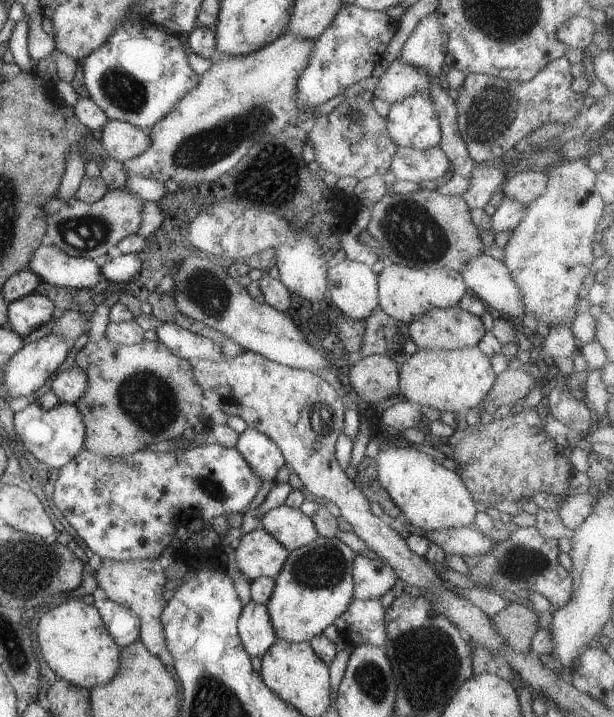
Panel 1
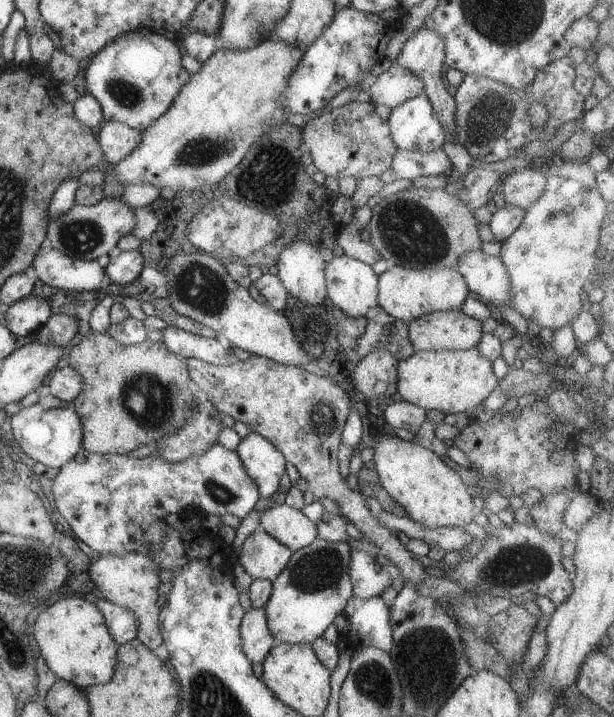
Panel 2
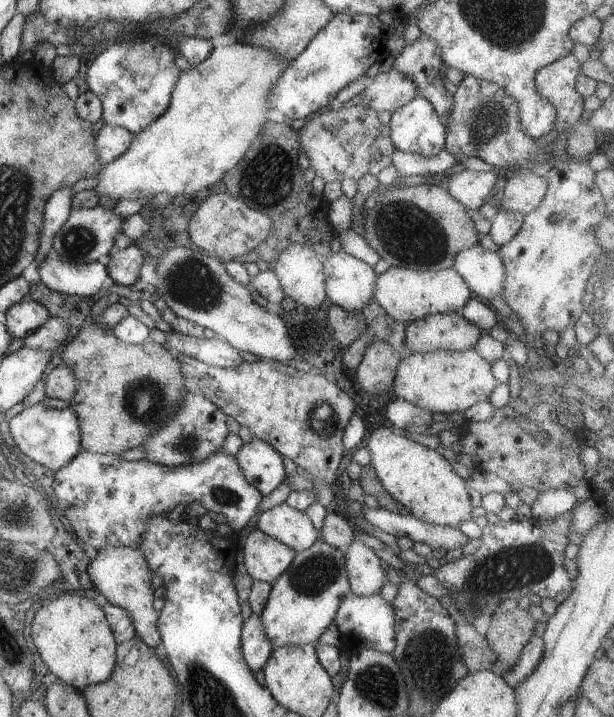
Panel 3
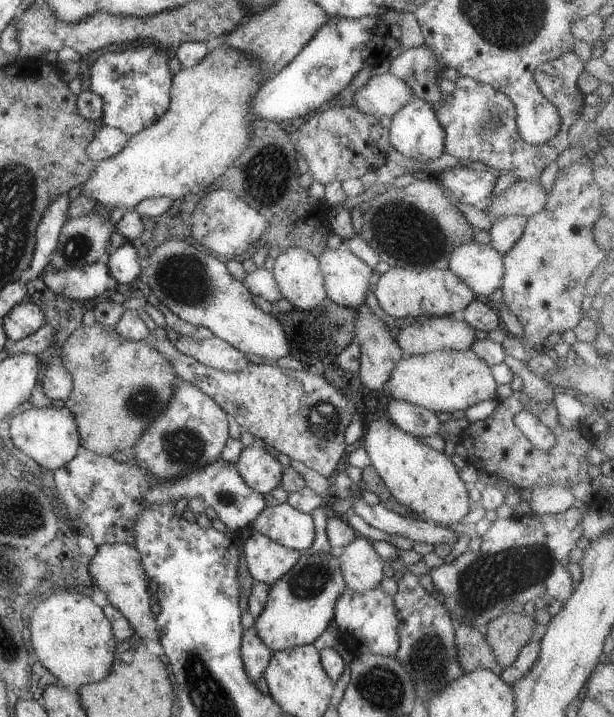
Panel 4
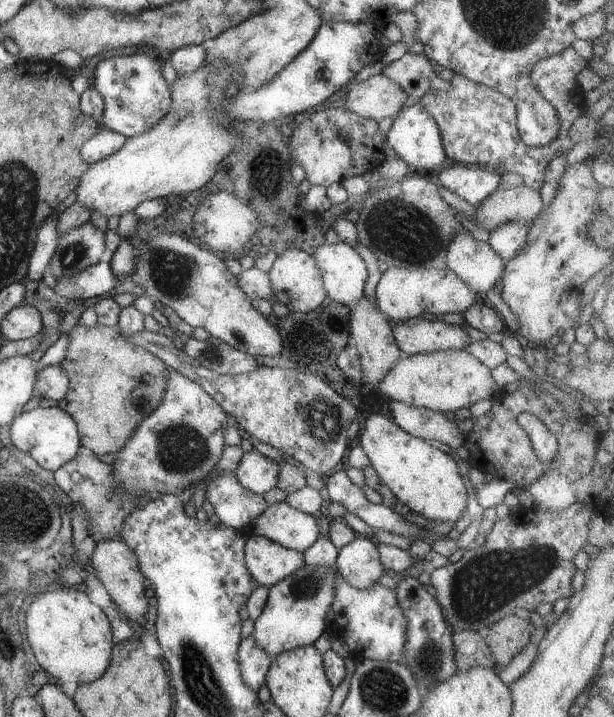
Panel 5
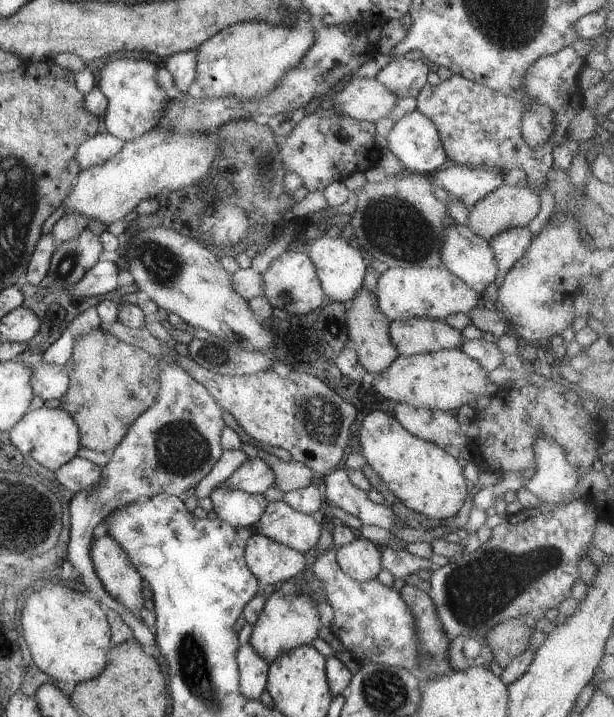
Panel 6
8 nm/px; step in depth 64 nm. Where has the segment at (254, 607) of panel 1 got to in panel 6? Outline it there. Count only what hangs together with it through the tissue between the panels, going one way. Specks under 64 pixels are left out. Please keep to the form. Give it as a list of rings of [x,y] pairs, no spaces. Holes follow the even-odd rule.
[[[249,642],[239,645],[235,659],[242,694],[249,699],[260,700],[267,685],[269,662],[263,656],[257,655]]]

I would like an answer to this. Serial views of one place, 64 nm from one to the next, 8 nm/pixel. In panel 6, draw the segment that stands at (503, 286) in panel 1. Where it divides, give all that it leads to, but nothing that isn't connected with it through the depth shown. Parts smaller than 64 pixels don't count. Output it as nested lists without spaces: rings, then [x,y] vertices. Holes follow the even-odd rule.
[[[447,222],[445,239],[441,246],[441,259],[452,274],[480,295],[484,295],[486,288],[496,280],[496,274],[499,273],[499,266],[489,241],[478,236],[468,225]]]

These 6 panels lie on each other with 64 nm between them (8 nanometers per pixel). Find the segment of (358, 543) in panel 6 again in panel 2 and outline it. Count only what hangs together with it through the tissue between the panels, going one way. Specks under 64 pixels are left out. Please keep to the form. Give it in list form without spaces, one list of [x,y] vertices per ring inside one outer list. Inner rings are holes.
[[[352,548],[349,562],[349,577],[353,584],[353,596],[371,599],[381,594],[392,584],[389,568],[380,565],[374,555]]]

